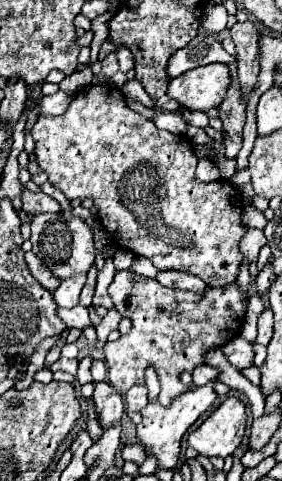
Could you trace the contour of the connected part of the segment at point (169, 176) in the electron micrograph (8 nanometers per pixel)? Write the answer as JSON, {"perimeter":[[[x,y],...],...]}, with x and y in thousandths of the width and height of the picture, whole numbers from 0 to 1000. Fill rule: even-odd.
{"perimeter":[[[369,173],[284,189],[241,231],[213,243],[142,239],[121,256],[113,285],[128,293],[128,339],[163,356],[170,376],[206,389],[241,418],[255,418],[255,410],[333,414],[362,472],[426,518],[532,538],[553,559],[681,568],[745,597],[787,597],[837,584],[858,547],[844,505],[872,484],[851,455],[858,410],[816,376],[773,372],[716,380],[688,368],[702,331],[652,281],[567,272],[532,247],[454,227],[440,198],[411,181]]]}

